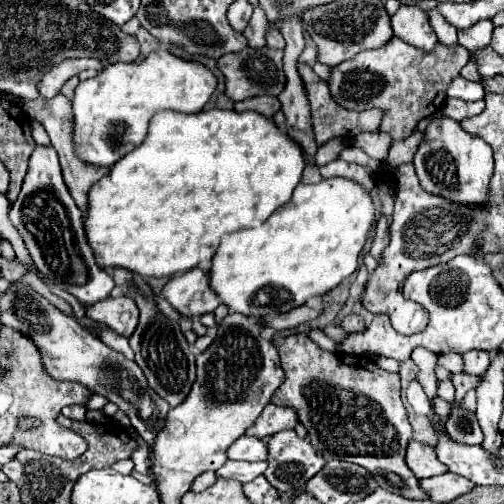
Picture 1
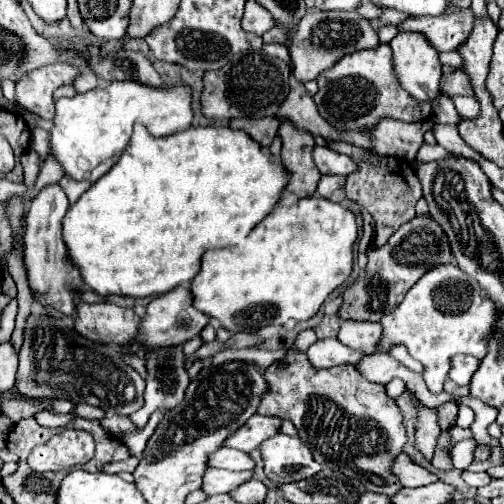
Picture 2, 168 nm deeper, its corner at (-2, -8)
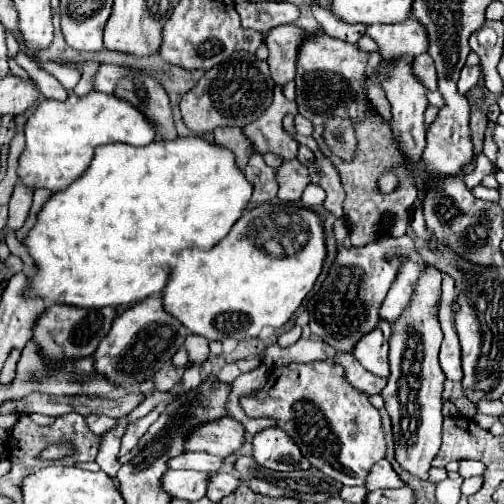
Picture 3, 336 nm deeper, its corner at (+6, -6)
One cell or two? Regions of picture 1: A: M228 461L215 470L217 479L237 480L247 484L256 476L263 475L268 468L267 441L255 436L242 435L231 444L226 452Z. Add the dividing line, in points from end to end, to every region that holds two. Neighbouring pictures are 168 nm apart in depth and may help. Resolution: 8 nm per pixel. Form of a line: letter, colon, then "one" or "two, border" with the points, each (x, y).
A: two, border (228, 460), (247, 460), (266, 461)

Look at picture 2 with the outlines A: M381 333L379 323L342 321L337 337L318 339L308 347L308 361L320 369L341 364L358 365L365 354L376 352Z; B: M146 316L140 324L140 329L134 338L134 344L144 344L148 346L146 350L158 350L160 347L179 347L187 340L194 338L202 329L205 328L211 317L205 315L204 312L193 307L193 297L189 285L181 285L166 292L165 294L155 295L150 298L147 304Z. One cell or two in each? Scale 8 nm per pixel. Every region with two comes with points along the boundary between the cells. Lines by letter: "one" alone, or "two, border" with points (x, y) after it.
A: two, border (337, 336), (346, 345), (362, 350), (365, 353)
B: one

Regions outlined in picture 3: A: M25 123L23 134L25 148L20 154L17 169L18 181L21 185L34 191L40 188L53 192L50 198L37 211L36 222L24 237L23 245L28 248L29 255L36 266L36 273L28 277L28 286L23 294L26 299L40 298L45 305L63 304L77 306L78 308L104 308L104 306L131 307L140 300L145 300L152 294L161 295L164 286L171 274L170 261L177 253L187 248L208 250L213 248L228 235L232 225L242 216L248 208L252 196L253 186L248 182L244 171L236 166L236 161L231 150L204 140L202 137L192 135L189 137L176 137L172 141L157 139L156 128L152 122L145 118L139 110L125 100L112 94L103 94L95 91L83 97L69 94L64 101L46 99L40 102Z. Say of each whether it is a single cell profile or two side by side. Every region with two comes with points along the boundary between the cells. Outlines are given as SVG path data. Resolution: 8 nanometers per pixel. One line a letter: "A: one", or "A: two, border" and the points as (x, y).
A: two, border (156, 138), (140, 147), (121, 142), (99, 145), (84, 171), (64, 189), (53, 192)

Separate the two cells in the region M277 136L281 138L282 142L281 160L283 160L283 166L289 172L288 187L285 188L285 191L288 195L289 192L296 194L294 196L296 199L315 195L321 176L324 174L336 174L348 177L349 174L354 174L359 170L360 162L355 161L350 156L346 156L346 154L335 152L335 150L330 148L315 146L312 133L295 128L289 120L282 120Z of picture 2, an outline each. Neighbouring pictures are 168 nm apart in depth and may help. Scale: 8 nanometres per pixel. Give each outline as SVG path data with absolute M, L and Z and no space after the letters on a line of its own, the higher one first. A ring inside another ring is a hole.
M283 119L280 127L278 128L278 135L282 142L281 160L283 160L283 166L289 172L288 187L285 188L286 194L289 192L296 194L294 198L301 199L308 196L315 195L316 189L320 182L322 173L316 167L313 158L313 150L315 147L314 136L311 132L301 131L295 128L293 123L289 120Z
M315 146L313 158L320 173L349 176L358 172L360 162L327 147Z

